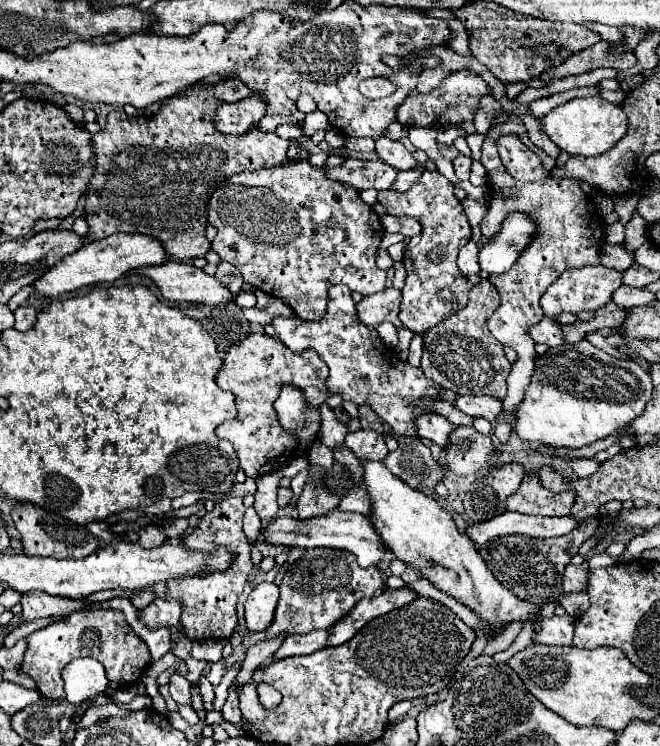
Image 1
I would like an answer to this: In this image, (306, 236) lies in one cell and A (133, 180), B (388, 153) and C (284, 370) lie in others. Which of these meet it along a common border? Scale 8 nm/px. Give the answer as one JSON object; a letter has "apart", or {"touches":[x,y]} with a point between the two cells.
{"A":{"touches":[229,177]},"B":"apart","C":"apart"}

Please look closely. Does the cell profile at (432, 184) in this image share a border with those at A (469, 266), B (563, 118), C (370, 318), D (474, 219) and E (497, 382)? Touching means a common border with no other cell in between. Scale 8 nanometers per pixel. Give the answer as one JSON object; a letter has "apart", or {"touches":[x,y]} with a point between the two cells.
{"A":{"touches":[457,257]},"B":"apart","C":{"touches":[399,309]},"D":{"touches":[465,214]},"E":{"touches":[452,314]}}

